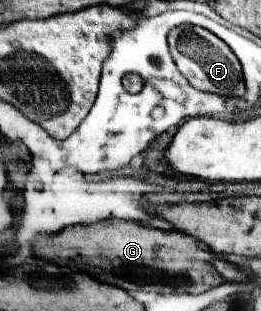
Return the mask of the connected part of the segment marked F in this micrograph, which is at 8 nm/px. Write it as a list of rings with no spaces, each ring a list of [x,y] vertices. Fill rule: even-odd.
[[[180,25],[174,31],[170,31],[168,43],[170,43],[170,51],[172,51],[172,57],[178,65],[178,69],[186,75],[186,79],[196,89],[226,95],[226,97],[244,95],[244,79],[242,79],[240,61],[230,51],[230,47],[222,39],[218,39],[214,33],[210,33],[202,27]],[[190,29],[194,29],[194,31],[190,31]]]

